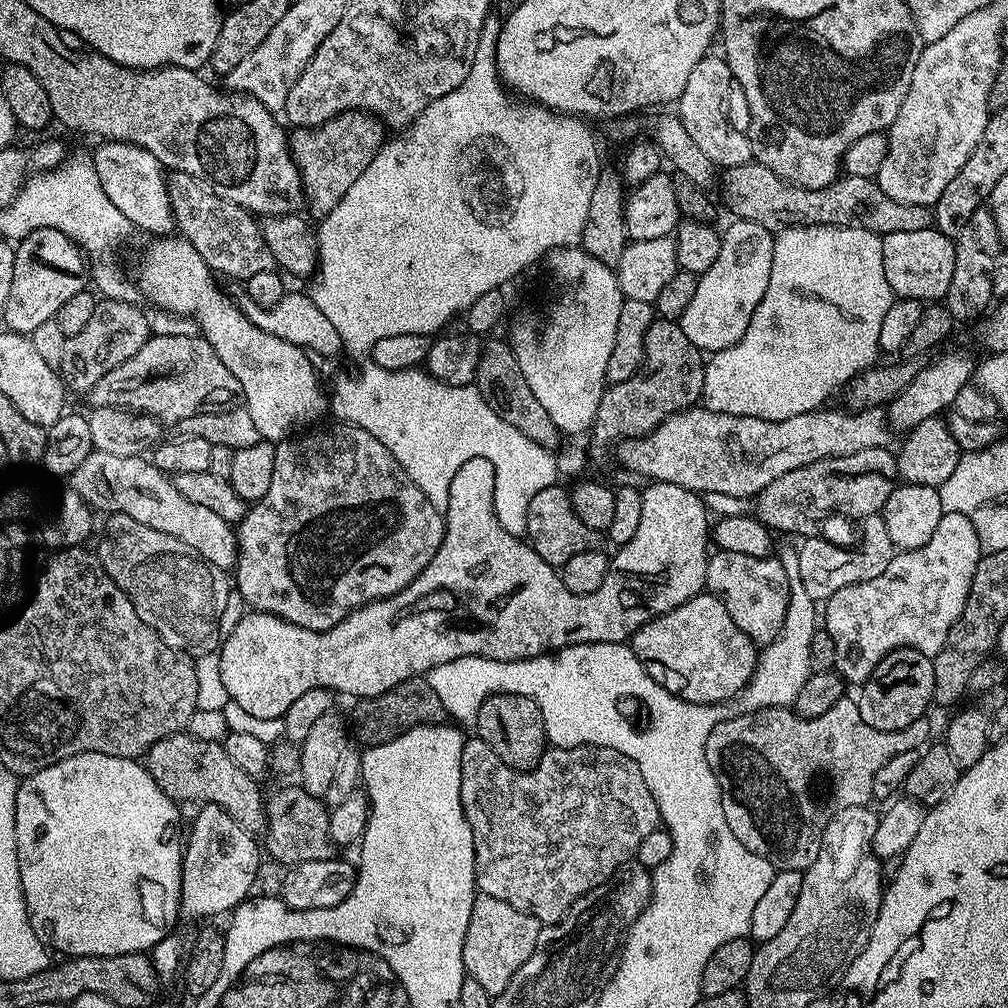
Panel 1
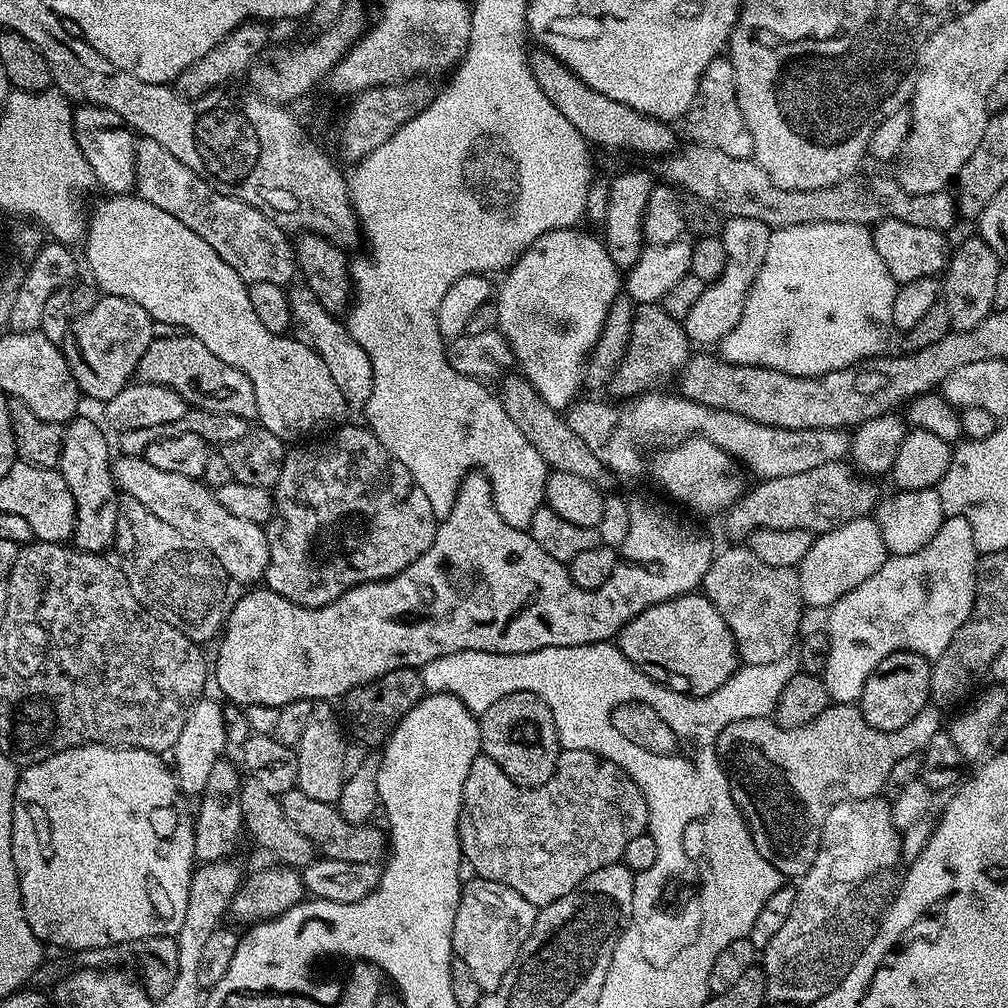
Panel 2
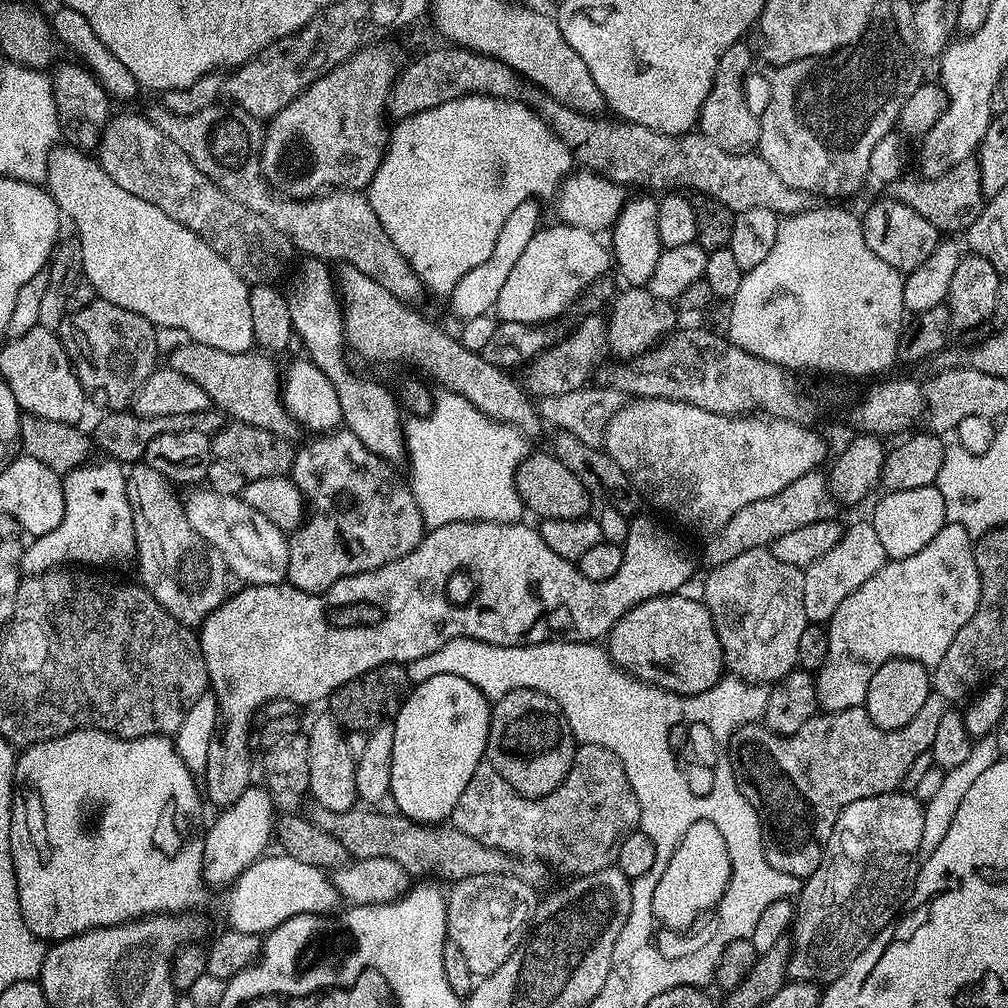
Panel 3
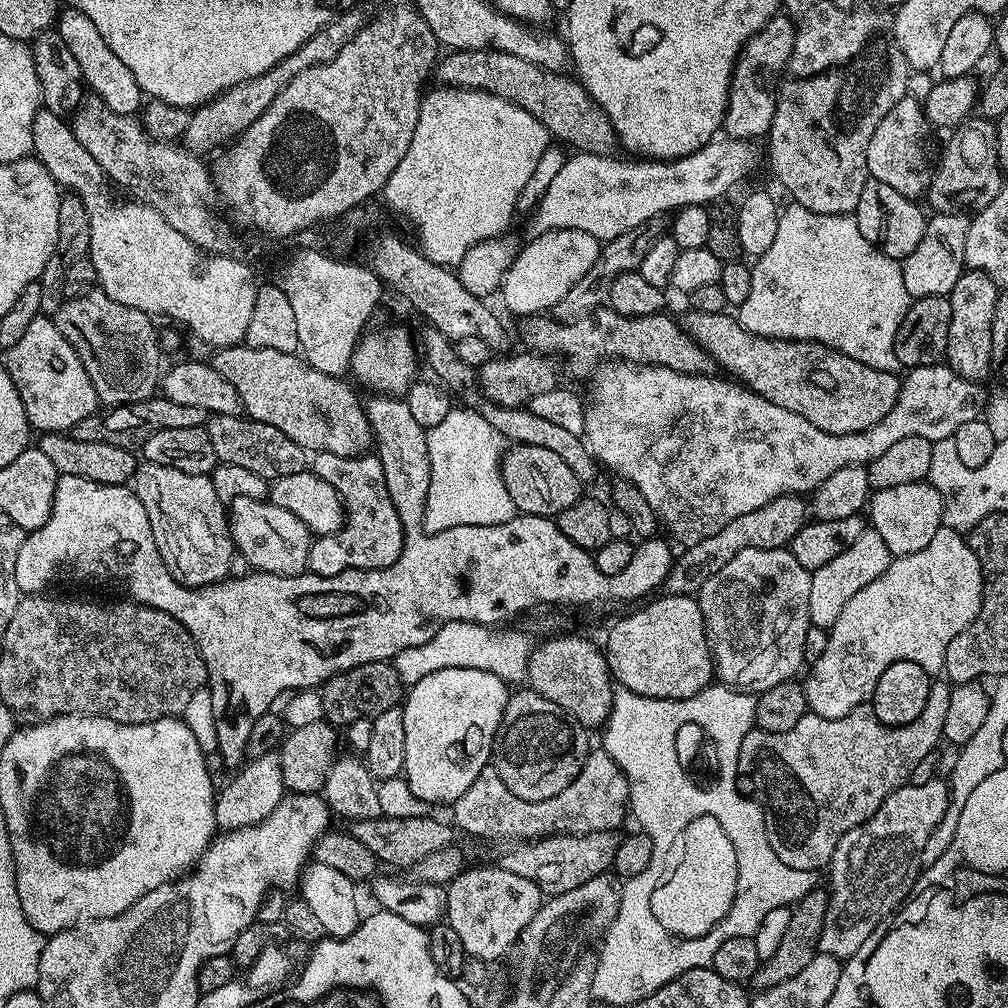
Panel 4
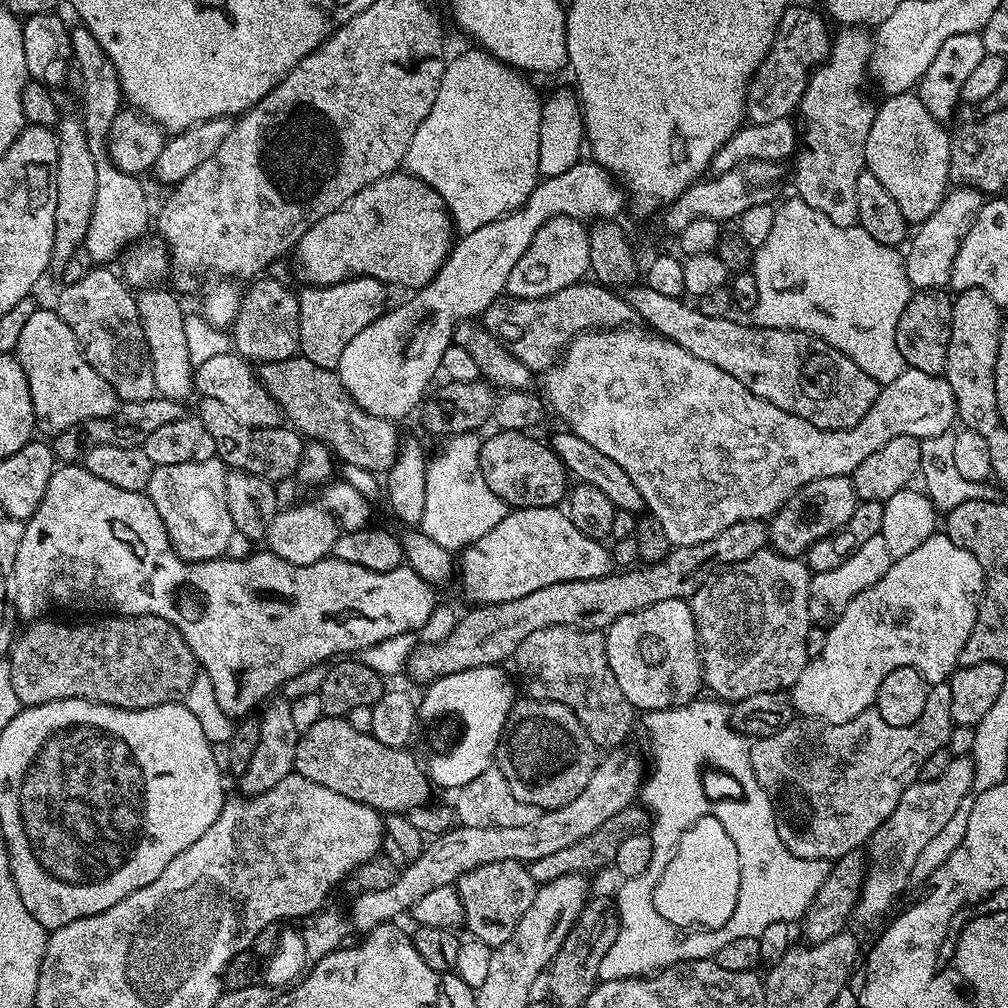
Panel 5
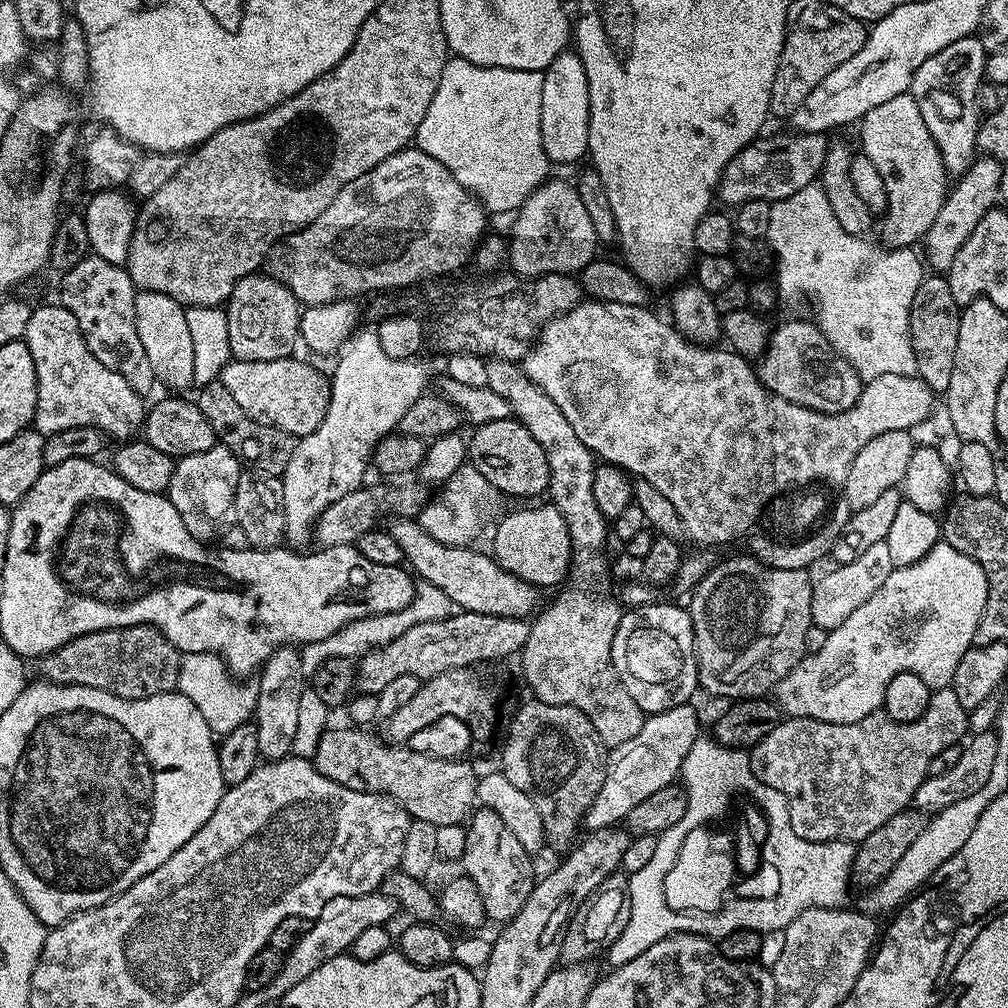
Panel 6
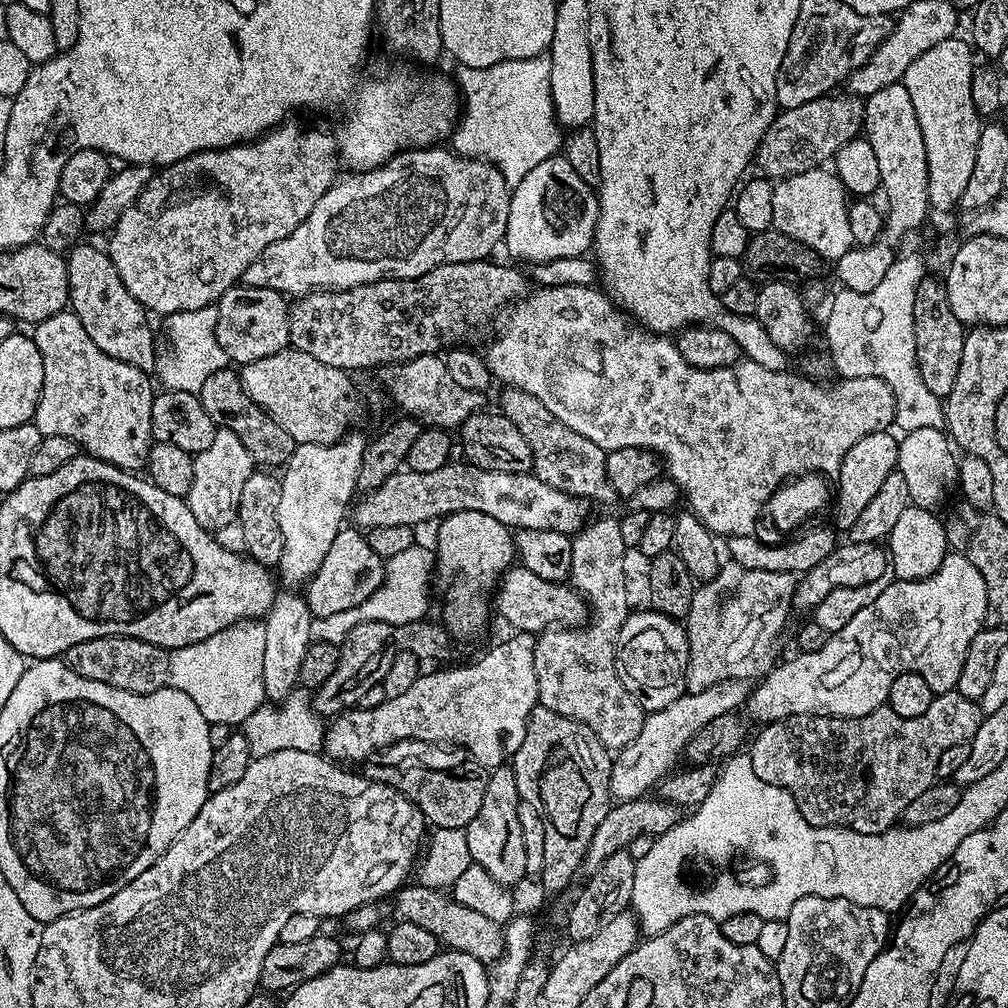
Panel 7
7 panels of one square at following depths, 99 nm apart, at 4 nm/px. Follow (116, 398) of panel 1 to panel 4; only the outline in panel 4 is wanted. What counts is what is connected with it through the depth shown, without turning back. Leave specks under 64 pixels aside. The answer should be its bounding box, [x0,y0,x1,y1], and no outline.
[210,344,373,457]

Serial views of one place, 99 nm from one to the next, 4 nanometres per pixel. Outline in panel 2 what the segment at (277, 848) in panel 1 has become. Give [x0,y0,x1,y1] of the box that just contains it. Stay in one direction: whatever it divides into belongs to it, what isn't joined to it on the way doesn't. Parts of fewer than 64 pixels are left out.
[279,787,390,862]

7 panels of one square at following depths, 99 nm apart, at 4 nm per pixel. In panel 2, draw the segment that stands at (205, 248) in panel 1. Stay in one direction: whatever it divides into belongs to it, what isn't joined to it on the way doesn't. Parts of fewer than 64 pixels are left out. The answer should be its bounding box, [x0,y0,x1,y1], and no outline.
[135,139,297,287]

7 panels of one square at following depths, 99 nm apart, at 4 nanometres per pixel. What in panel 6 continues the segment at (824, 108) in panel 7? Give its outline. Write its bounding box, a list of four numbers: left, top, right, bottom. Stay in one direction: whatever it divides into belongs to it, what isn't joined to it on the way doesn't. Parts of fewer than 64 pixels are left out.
[718,131,830,206]

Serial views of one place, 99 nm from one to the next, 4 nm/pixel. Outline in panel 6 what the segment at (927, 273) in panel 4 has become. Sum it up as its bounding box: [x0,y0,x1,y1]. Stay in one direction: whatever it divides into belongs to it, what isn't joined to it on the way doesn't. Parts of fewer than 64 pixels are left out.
[922,154,1006,274]

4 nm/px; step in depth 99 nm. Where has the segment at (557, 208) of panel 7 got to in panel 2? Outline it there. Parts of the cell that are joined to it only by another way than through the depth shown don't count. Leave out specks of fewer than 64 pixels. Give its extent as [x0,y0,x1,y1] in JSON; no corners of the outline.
[494,226,622,410]

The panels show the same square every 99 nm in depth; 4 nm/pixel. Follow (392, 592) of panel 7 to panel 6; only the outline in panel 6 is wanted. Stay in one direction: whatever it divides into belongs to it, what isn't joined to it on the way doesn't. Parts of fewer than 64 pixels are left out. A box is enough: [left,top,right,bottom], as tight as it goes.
[299,582,454,677]

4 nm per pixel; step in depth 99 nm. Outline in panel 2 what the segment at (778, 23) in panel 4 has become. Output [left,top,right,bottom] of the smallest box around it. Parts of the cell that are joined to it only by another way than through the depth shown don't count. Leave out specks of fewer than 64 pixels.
[686,54,754,159]

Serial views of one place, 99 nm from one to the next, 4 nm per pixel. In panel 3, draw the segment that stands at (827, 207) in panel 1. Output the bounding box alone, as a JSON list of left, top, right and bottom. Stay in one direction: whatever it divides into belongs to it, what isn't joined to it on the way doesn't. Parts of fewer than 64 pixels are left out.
[531,91,986,234]

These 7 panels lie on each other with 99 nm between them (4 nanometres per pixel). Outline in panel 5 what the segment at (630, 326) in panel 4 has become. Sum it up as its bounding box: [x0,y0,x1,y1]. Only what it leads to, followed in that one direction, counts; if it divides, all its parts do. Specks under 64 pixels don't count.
[482,282,634,374]

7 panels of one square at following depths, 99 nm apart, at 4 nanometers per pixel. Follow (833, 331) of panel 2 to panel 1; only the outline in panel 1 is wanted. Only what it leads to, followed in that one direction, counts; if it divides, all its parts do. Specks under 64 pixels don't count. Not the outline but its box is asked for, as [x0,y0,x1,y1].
[703,227,893,420]

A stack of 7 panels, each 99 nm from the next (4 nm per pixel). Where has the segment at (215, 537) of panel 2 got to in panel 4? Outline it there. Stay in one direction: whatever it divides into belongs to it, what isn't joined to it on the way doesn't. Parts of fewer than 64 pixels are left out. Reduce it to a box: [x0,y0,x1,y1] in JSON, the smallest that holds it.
[227,498,310,576]

